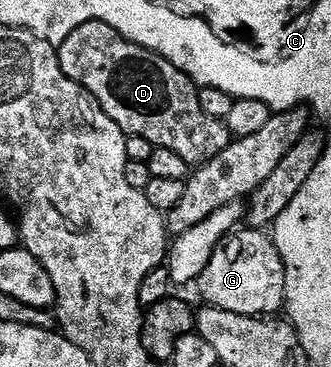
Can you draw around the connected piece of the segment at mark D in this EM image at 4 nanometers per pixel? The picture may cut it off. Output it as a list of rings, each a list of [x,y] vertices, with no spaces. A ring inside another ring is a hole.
[[[86,22],[81,24],[58,46],[59,63],[65,72],[78,86],[91,93],[101,104],[101,108],[113,119],[123,133],[135,135],[149,140],[156,148],[169,148],[169,152],[177,152],[181,160],[185,160],[193,168],[198,168],[213,160],[232,142],[231,133],[226,122],[213,120],[213,116],[205,116],[199,99],[200,87],[191,81],[185,72],[173,68],[169,60],[159,54],[131,42],[121,36],[109,24],[104,22]]]

